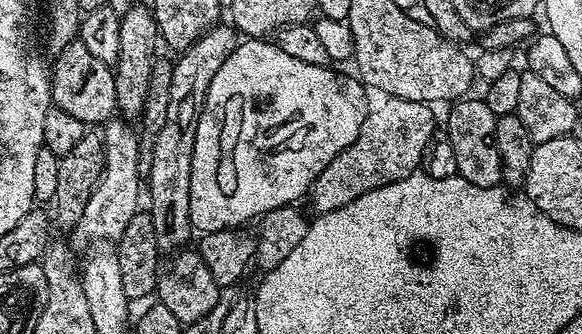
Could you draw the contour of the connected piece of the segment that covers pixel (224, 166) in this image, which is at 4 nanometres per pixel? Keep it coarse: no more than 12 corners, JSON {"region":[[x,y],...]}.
{"region":[[246,38],[192,146],[190,227],[309,193],[360,134],[357,75]]}

